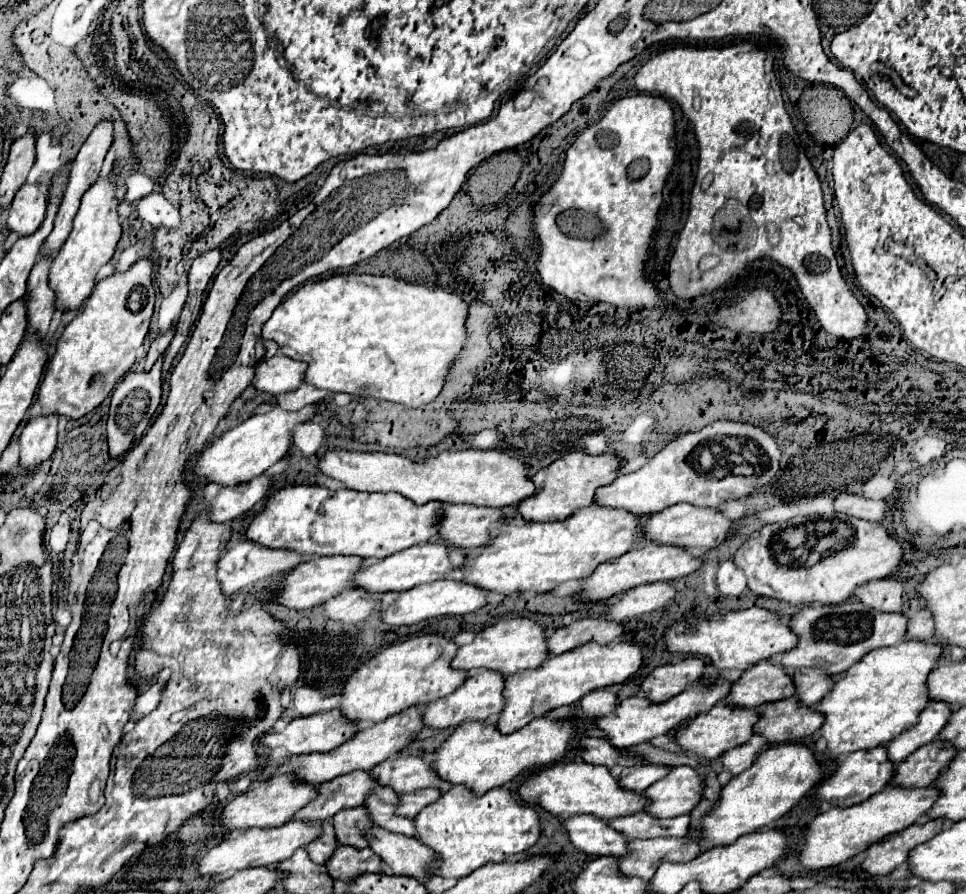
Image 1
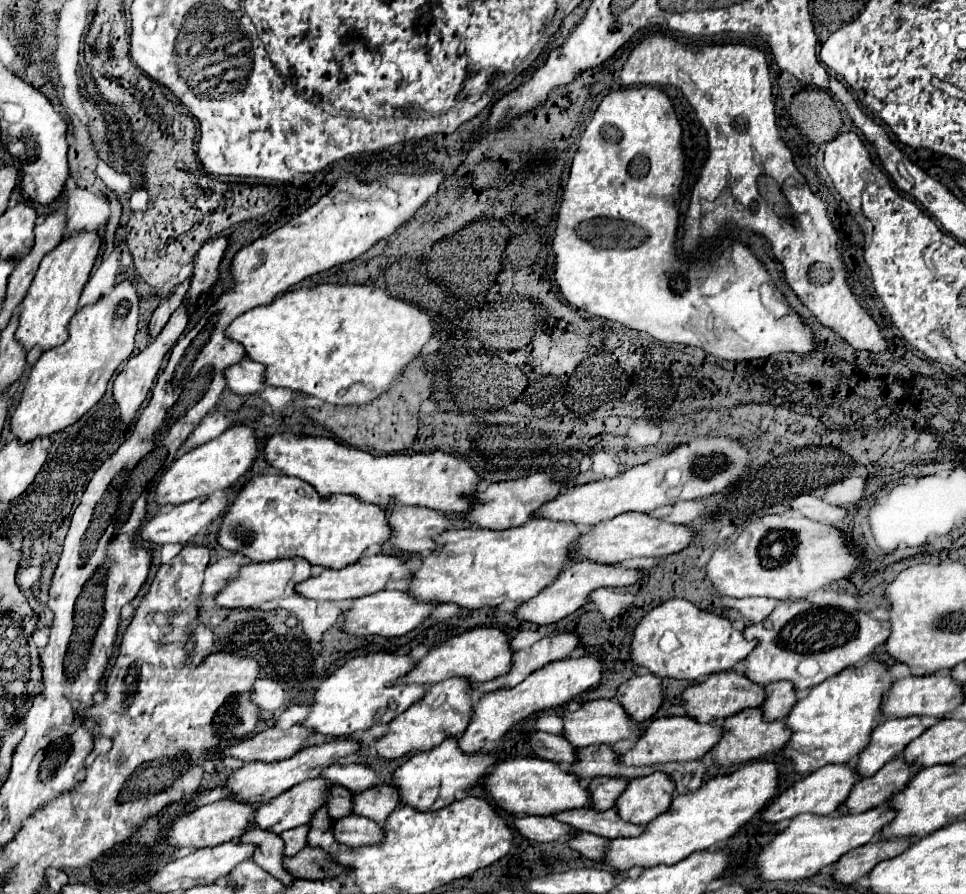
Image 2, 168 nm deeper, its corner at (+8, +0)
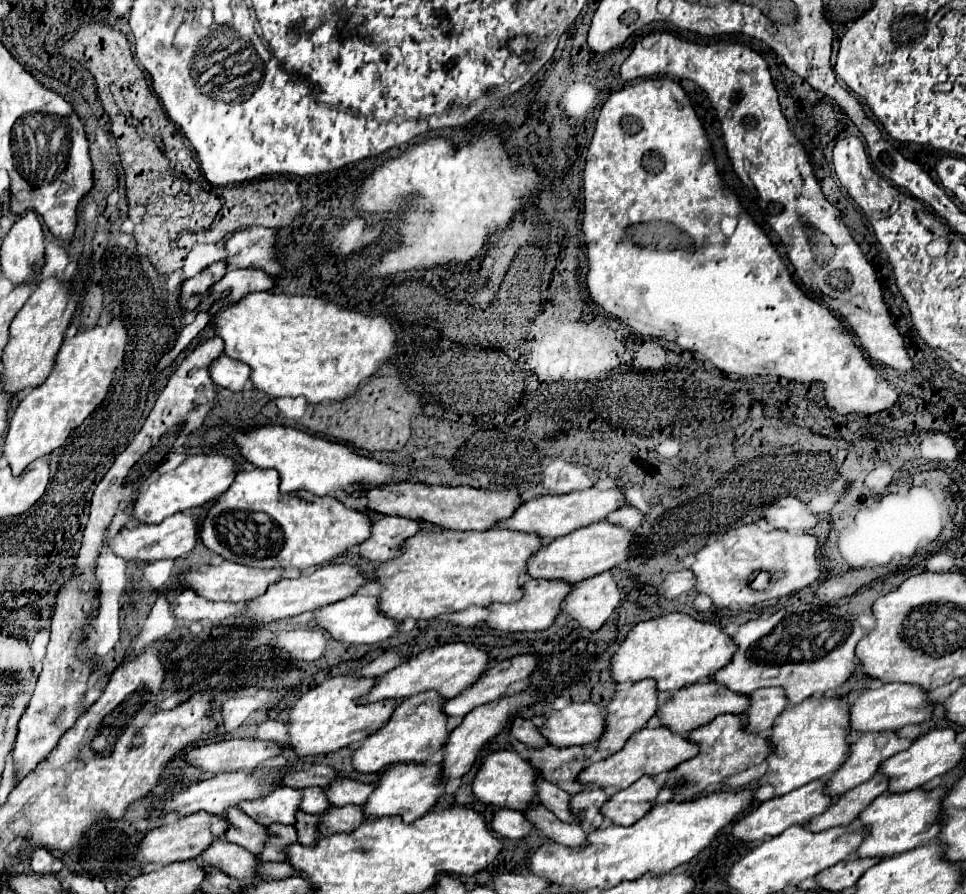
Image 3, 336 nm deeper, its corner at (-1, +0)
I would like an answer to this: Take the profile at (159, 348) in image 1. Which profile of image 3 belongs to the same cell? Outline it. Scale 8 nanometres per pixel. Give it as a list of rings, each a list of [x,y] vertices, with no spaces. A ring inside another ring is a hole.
[[[215,262],[211,266],[207,266],[203,272],[199,272],[197,276],[185,280],[183,288],[181,288],[181,296],[179,296],[179,304],[183,308],[183,312],[193,310],[199,304],[201,296],[207,296],[211,292],[211,286],[221,280],[227,274],[227,264],[225,262]]]

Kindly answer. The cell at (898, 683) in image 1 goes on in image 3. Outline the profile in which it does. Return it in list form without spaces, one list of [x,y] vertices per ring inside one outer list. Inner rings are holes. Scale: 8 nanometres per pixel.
[[[807,698],[797,708],[787,708],[775,720],[767,740],[773,752],[767,756],[767,784],[775,788],[775,796],[789,794],[813,780],[827,778],[843,764],[849,752],[849,704],[847,698],[829,698],[819,702]]]

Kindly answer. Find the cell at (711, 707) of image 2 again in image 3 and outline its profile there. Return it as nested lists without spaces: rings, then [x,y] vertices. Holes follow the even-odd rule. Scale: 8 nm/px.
[[[707,682],[707,684],[693,684],[693,686],[685,686],[681,690],[677,690],[669,702],[665,702],[663,706],[659,706],[657,716],[661,720],[661,724],[665,728],[669,728],[671,732],[677,734],[685,734],[691,732],[703,724],[709,724],[715,716],[721,714],[743,714],[749,706],[749,698],[731,692],[729,688],[715,684],[715,682]]]

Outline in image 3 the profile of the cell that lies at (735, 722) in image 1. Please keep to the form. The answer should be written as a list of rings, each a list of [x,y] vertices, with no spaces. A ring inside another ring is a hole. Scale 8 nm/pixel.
[[[643,728],[641,732],[633,734],[625,746],[611,754],[605,760],[599,762],[591,762],[585,766],[585,770],[581,770],[581,776],[577,780],[581,780],[585,784],[585,788],[615,788],[615,790],[623,790],[627,786],[631,786],[633,782],[637,782],[641,776],[657,776],[661,772],[669,772],[673,770],[677,764],[691,760],[693,756],[697,756],[697,744],[691,744],[689,740],[681,740],[679,734],[671,732],[669,728]]]

